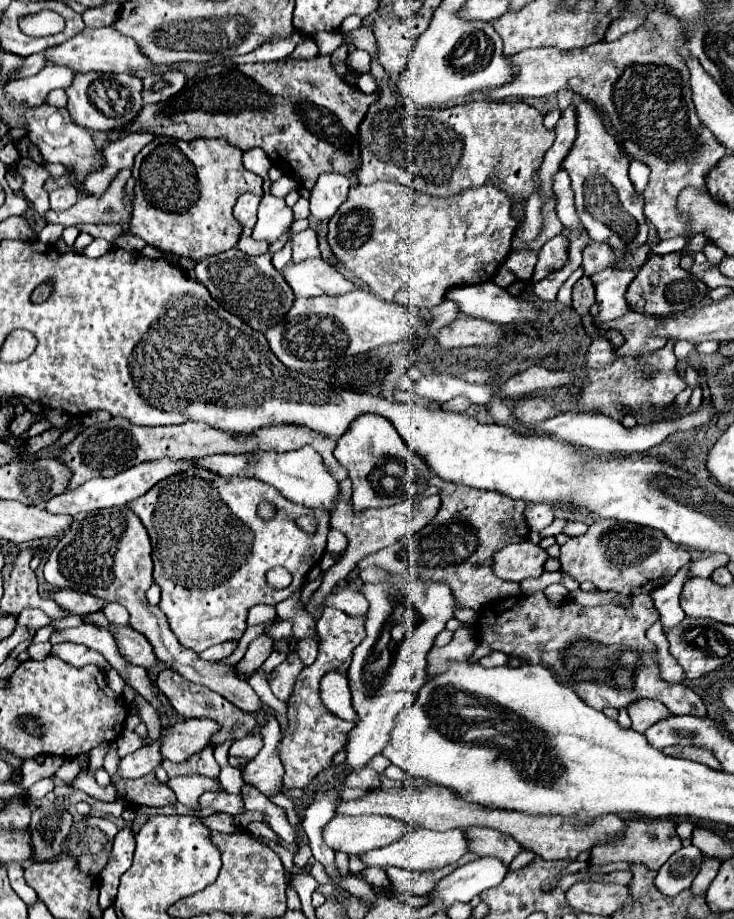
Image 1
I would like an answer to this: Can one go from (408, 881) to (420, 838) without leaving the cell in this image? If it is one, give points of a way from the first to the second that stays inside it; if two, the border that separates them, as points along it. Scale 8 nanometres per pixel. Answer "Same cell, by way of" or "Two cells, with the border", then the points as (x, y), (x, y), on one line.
Two cells, with the border (385, 869), (387, 867), (398, 867), (409, 871), (437, 870), (454, 864), (454, 862), (457, 862), (464, 854), (467, 854), (469, 851)

